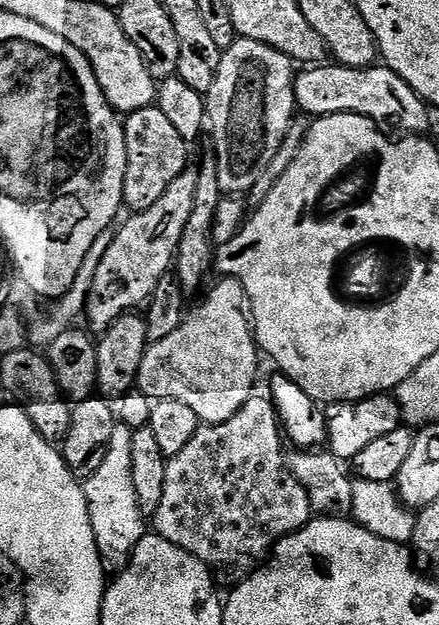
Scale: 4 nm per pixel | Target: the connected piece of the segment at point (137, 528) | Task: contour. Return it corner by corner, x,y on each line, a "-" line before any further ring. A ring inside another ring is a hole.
115,422
112,445
108,445
108,457
104,457
104,465
100,465
100,469
96,469
96,473
92,473
92,477
84,483
90,524
96,537
98,553
107,568
121,568
148,531
147,520
143,519
140,505
136,501
136,485
132,485
133,436
134,432
128,425

